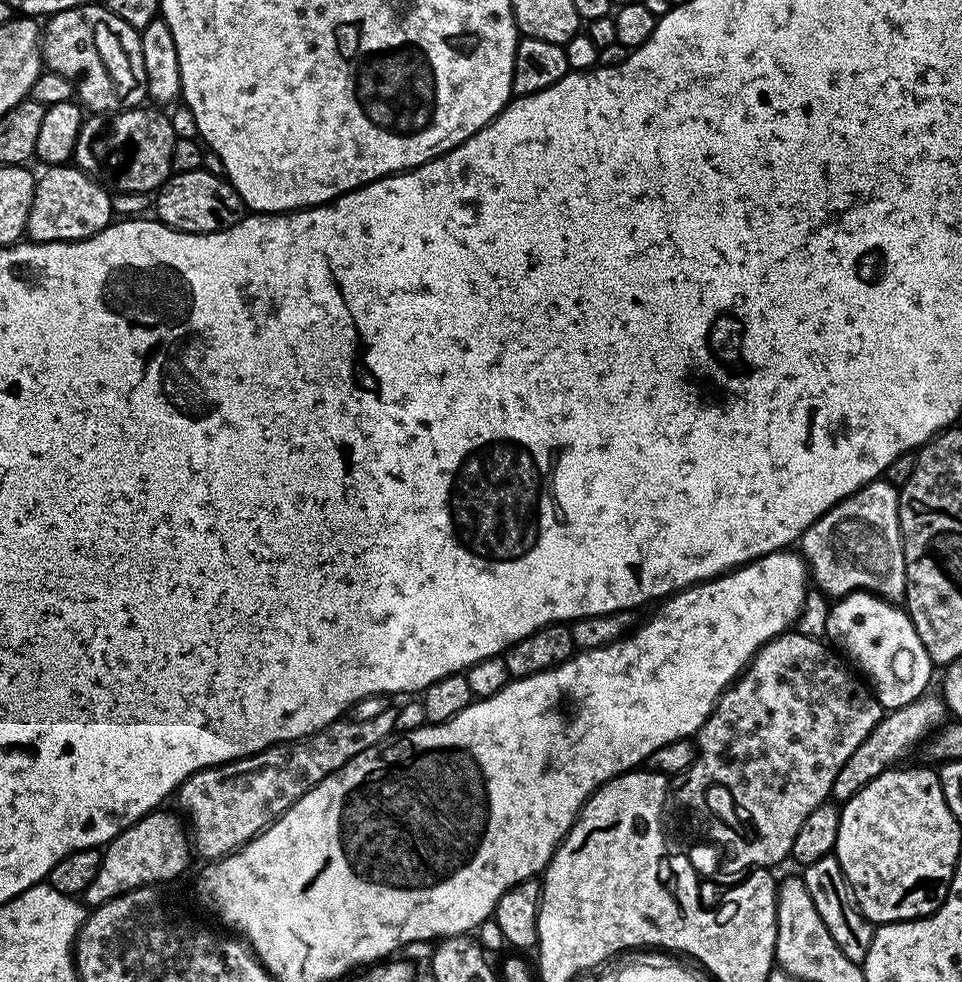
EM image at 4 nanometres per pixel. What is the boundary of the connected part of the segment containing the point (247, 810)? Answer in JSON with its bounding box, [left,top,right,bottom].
[174,706,396,862]

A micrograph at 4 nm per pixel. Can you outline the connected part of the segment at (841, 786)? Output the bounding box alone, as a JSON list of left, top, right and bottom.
[831,695,946,802]

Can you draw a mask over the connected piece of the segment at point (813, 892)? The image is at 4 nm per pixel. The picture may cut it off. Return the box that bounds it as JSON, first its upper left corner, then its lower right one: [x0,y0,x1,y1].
[802,855,874,965]

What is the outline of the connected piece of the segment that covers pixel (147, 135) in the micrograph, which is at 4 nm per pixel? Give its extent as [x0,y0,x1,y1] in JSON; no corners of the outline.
[75,107,174,193]

